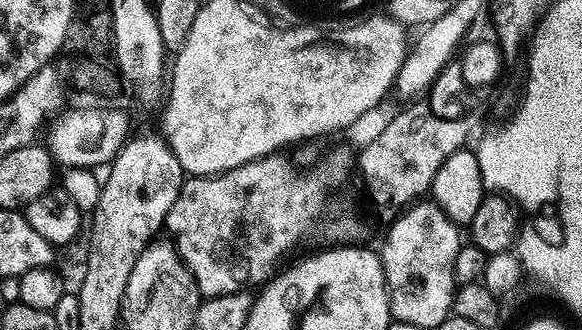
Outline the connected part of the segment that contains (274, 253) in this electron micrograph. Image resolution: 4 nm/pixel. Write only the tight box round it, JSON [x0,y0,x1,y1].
[165,150,363,299]

